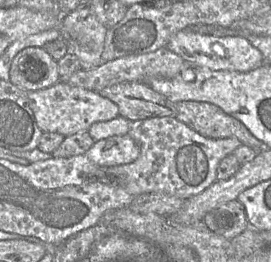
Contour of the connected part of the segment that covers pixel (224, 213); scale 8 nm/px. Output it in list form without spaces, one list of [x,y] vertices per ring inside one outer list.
[[[237,200],[228,201],[210,210],[202,222],[210,231],[228,240],[249,227],[244,207]]]

